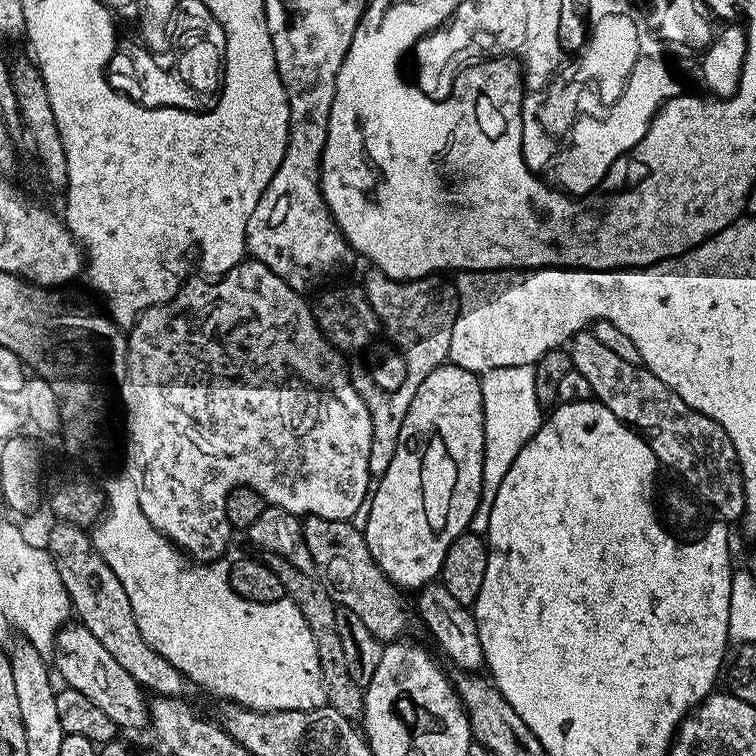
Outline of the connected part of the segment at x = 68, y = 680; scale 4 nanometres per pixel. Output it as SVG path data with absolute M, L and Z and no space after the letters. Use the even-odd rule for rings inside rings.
M69 622L64 625L56 634L56 643L50 649L51 659L54 661L54 668L60 671L63 683L67 687L78 690L78 694L86 694L94 706L99 706L110 722L116 724L117 729L140 728L149 723L148 705L149 701L144 700L145 689L141 688L122 666L118 666L118 661L103 648L102 642L90 634L84 625L79 622Z

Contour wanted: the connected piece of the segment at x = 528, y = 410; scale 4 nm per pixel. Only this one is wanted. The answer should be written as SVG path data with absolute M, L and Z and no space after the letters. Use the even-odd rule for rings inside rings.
M502 366L480 376L482 390L482 410L484 411L484 461L482 462L482 490L478 510L470 525L471 531L487 533L490 526L490 506L494 506L494 494L498 494L498 486L502 486L502 478L506 478L510 466L514 466L514 458L518 458L518 450L534 438L542 423L542 406L538 402L538 394L534 394L534 367Z

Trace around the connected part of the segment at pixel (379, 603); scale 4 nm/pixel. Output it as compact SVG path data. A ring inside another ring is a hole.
M317 516L303 517L304 537L310 549L310 558L314 558L316 579L322 582L326 594L342 608L354 610L358 618L366 625L366 630L382 642L396 642L408 628L408 612L404 609L401 589L382 574L374 562L370 550L364 541L363 531L355 528L352 520L331 520Z

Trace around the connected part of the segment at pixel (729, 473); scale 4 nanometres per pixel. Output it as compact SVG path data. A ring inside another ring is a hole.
M590 330L577 332L572 337L570 351L572 371L590 381L593 397L606 406L614 418L637 432L650 450L659 453L668 464L678 469L681 481L719 519L733 522L743 517L744 479L738 454L734 442L730 442L730 434L726 434L714 418L686 406L686 402L682 402L666 382L654 378L648 368L622 362L622 358L613 354L603 342L598 342Z

